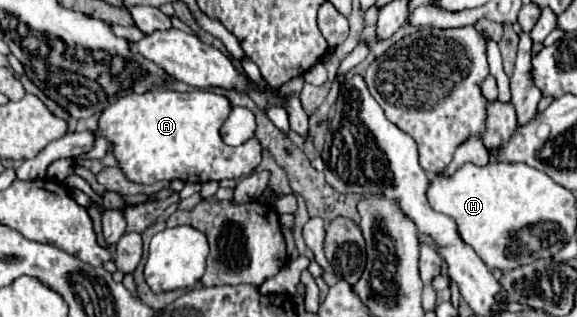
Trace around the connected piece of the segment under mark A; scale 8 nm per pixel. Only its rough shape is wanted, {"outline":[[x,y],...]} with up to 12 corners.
{"outline":[[155,88],[103,110],[133,182],[241,178],[261,144],[227,146],[231,102]]}

